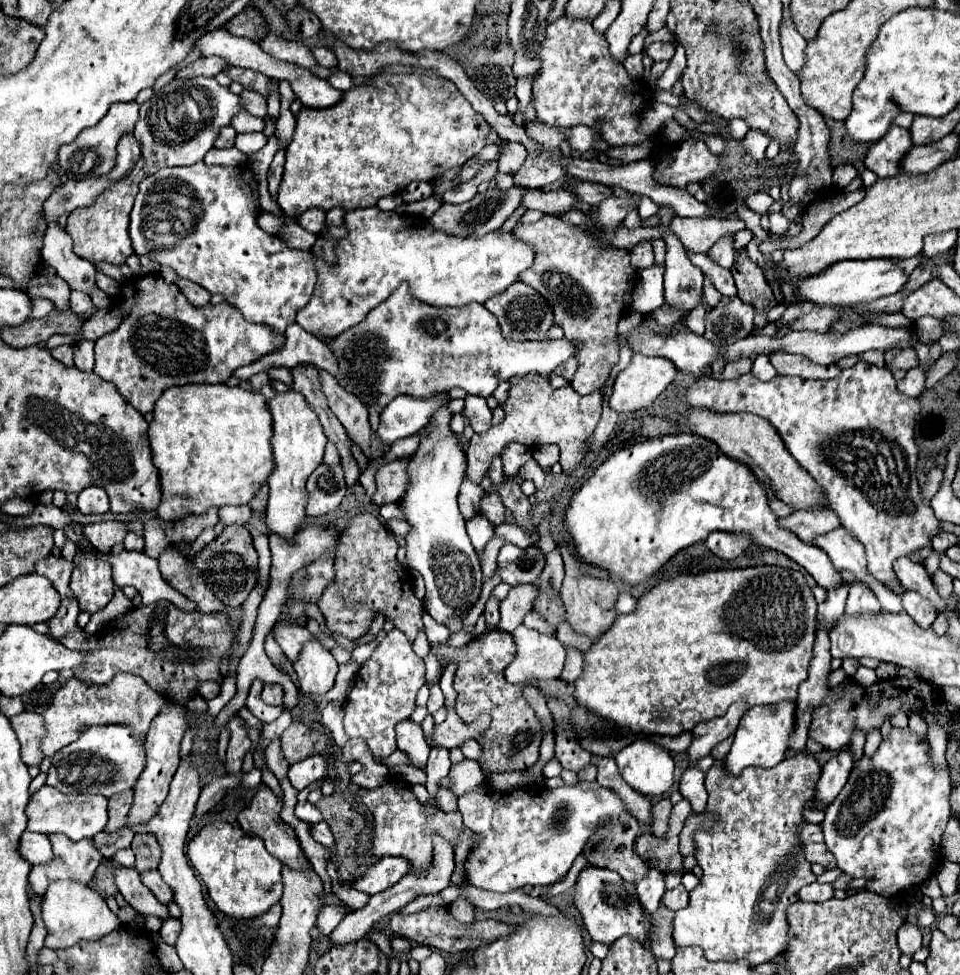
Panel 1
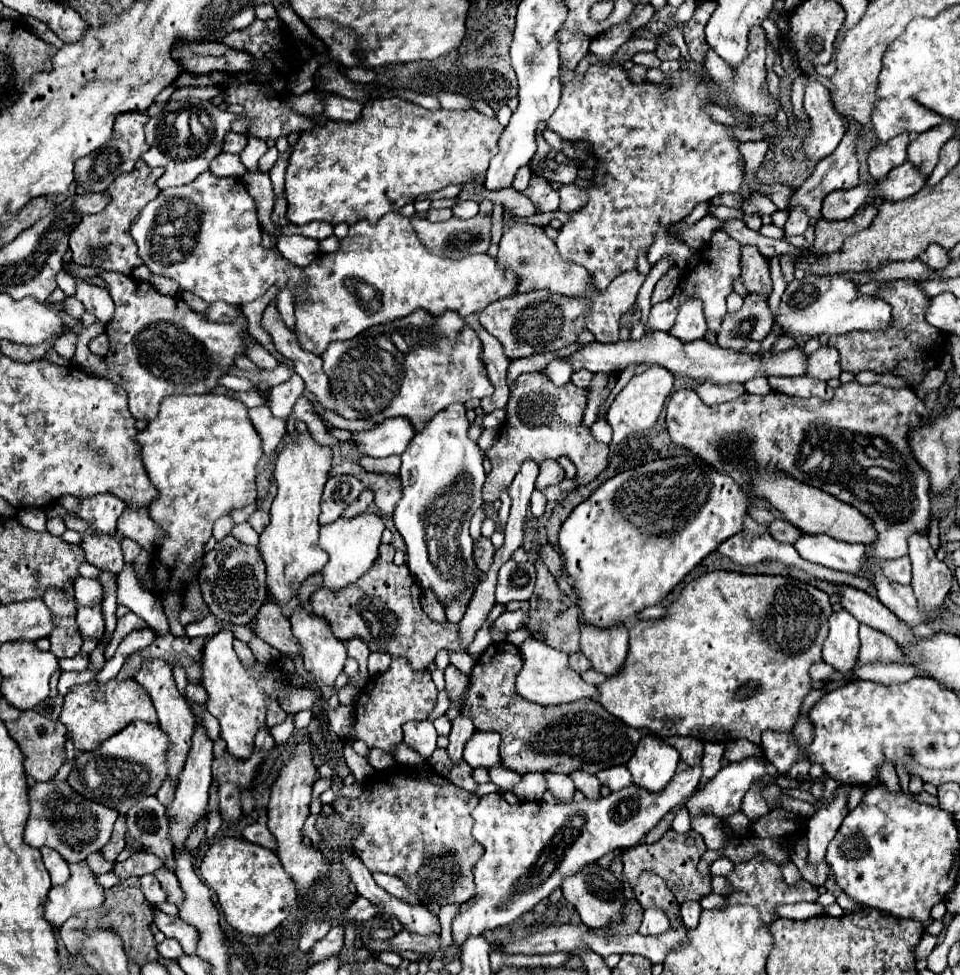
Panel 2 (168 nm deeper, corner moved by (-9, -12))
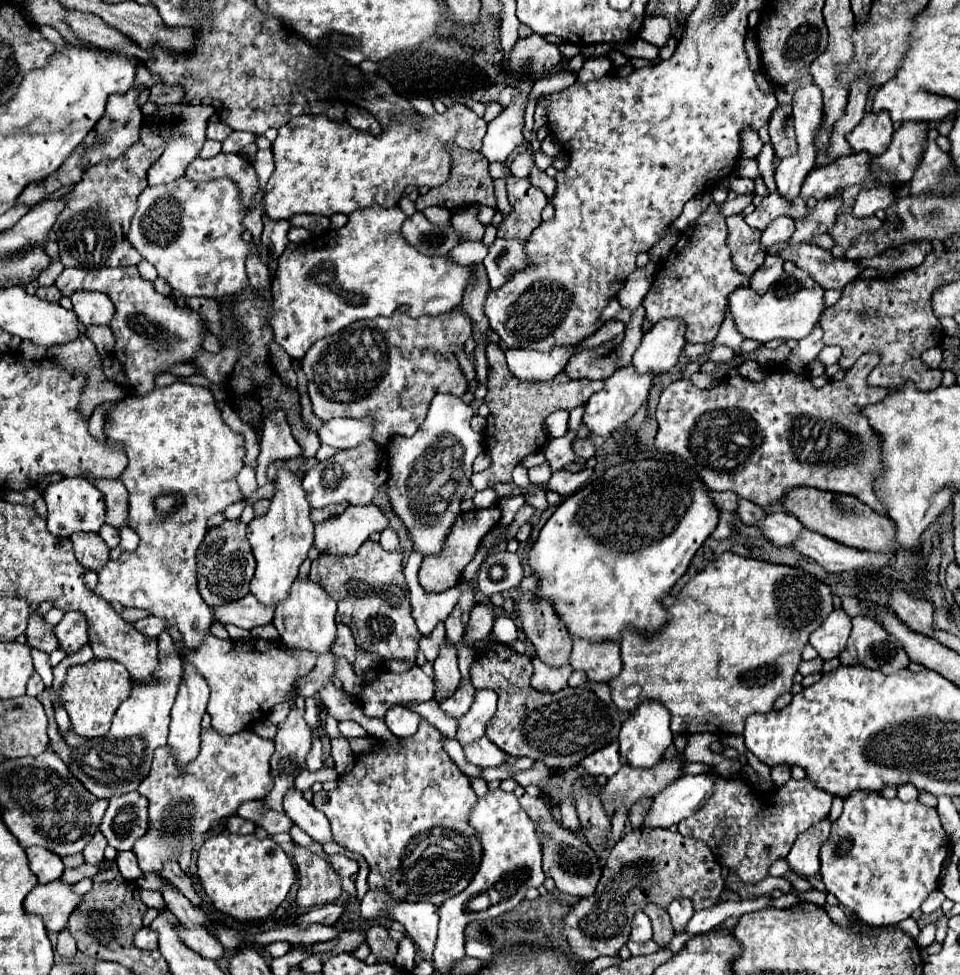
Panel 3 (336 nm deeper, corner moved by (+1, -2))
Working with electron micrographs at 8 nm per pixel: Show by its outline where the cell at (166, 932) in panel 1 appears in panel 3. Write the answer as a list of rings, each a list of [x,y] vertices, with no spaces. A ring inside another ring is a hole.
[[[142,927],[136,933],[136,937],[134,937],[134,945],[138,949],[158,949],[156,941],[158,941],[158,937],[156,937],[156,933],[150,927]]]

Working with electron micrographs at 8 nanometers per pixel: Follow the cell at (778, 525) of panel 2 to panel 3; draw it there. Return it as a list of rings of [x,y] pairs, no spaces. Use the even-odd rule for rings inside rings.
[[[738,497],[738,509],[736,509],[738,517],[742,519],[744,525],[754,525],[760,517],[764,517],[764,509],[760,509],[756,503],[744,499],[744,497]]]

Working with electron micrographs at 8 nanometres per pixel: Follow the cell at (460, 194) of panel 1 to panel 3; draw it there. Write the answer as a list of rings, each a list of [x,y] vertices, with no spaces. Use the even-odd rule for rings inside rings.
[[[522,77],[522,81],[516,85],[520,95],[514,99],[512,105],[508,105],[496,119],[488,123],[488,131],[482,139],[480,153],[492,163],[492,161],[506,161],[506,157],[524,141],[522,129],[524,129],[524,107],[528,101],[528,93],[534,85],[534,79]]]

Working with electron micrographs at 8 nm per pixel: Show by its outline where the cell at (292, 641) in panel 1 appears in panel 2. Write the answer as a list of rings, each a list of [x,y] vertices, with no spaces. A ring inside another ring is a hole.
[[[264,603],[262,609],[258,611],[252,627],[260,639],[264,639],[274,649],[278,649],[282,655],[296,657],[302,653],[300,643],[292,635],[290,621],[286,617],[282,617],[276,603]]]

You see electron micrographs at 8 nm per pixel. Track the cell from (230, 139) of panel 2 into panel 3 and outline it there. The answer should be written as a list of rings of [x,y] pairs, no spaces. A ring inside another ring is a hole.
[[[208,123],[208,129],[206,129],[206,137],[218,139],[218,141],[224,141],[230,133],[232,133],[232,129],[224,123]]]

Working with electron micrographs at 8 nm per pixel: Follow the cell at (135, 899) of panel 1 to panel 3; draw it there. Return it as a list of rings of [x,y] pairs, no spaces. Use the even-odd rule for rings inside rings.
[[[180,925],[180,937],[184,943],[190,945],[192,951],[196,951],[198,955],[206,957],[206,959],[222,959],[224,955],[224,947],[218,943],[218,939],[214,935],[210,935],[206,929],[184,929]]]

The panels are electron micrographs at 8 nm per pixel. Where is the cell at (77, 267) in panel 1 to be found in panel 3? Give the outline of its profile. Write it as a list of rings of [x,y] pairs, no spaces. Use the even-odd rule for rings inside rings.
[[[76,291],[72,295],[72,305],[78,315],[78,319],[88,325],[110,325],[114,317],[114,305],[108,297],[102,293],[88,293],[88,291]]]

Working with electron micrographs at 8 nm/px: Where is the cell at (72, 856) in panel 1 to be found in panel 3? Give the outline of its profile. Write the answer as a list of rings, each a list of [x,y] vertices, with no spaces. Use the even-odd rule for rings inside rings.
[[[52,881],[48,885],[36,885],[24,899],[26,913],[36,913],[44,919],[46,931],[62,931],[68,923],[72,909],[80,903],[80,895],[72,891],[72,885]]]

